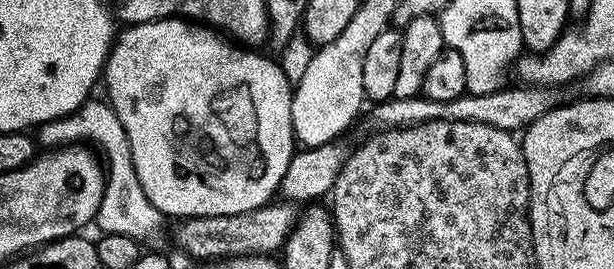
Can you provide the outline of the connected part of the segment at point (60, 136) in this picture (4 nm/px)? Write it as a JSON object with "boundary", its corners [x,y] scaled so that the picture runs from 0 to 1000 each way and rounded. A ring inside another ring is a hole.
{"boundary":[[[158,361],[143,364],[117,424],[62,461],[55,480],[57,535],[68,554],[93,554],[129,532],[163,539],[168,561],[164,572],[174,599],[173,688],[155,833],[164,848],[163,859],[168,870],[195,866],[231,903],[262,851],[267,807],[248,762],[248,747],[243,747],[233,691],[228,688],[228,665],[215,602],[215,554],[208,502],[195,457],[195,442],[189,435],[178,379],[161,368]]]}

